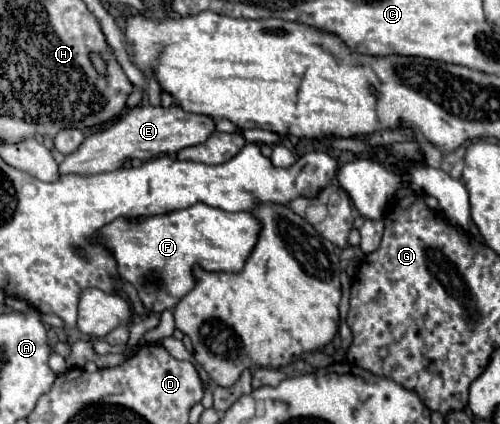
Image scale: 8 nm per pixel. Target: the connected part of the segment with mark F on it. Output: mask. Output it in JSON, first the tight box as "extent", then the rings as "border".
{"extent":[101,203,261,313],"border":[[[197,203],[181,211],[173,211],[171,215],[155,215],[143,217],[137,221],[117,219],[101,229],[101,243],[113,251],[117,259],[119,275],[125,277],[139,293],[143,307],[151,313],[163,313],[167,309],[175,309],[179,299],[183,299],[197,283],[193,269],[201,267],[203,271],[217,271],[217,273],[239,273],[245,267],[255,243],[259,239],[261,223],[255,219],[253,213],[227,213],[217,207]]]}

